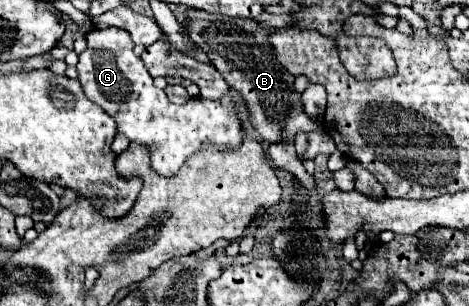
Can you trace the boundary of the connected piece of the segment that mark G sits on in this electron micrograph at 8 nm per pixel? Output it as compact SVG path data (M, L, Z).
M93 28L87 34L87 50L79 54L77 72L87 98L117 122L117 134L149 148L151 168L161 176L177 174L189 154L199 152L203 146L237 150L243 142L243 126L229 94L223 94L221 100L197 96L185 104L173 104L153 84L141 58L133 54L131 36L121 28Z

